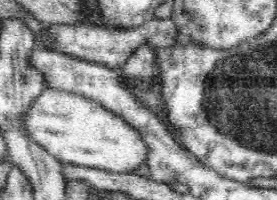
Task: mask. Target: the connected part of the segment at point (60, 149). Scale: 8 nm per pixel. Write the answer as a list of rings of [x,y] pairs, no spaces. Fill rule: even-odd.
[[[47,85],[32,101],[29,109],[20,115],[20,121],[27,135],[63,164],[133,173],[133,169],[146,161],[148,147],[139,131],[96,100],[73,92]]]

